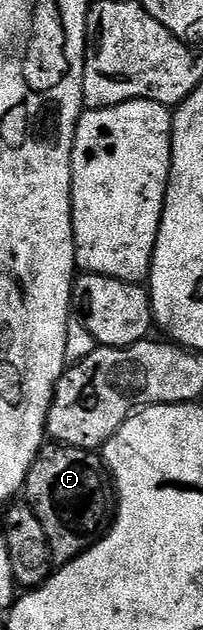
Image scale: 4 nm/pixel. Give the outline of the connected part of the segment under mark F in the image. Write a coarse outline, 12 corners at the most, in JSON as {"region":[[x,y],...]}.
{"region":[[46,443],[23,496],[54,565],[98,544],[117,490],[88,448]]}

